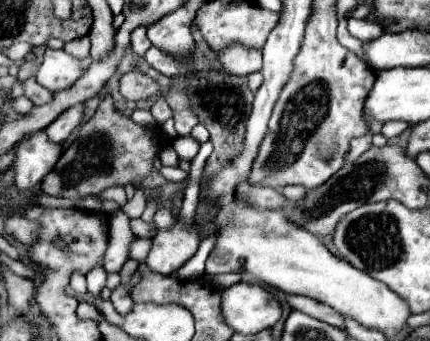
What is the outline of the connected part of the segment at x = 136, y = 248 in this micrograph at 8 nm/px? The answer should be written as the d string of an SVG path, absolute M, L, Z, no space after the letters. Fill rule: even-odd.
M135 238L131 244L129 244L129 258L137 260L139 264L145 262L147 254L151 250L151 240L145 240L145 238Z

